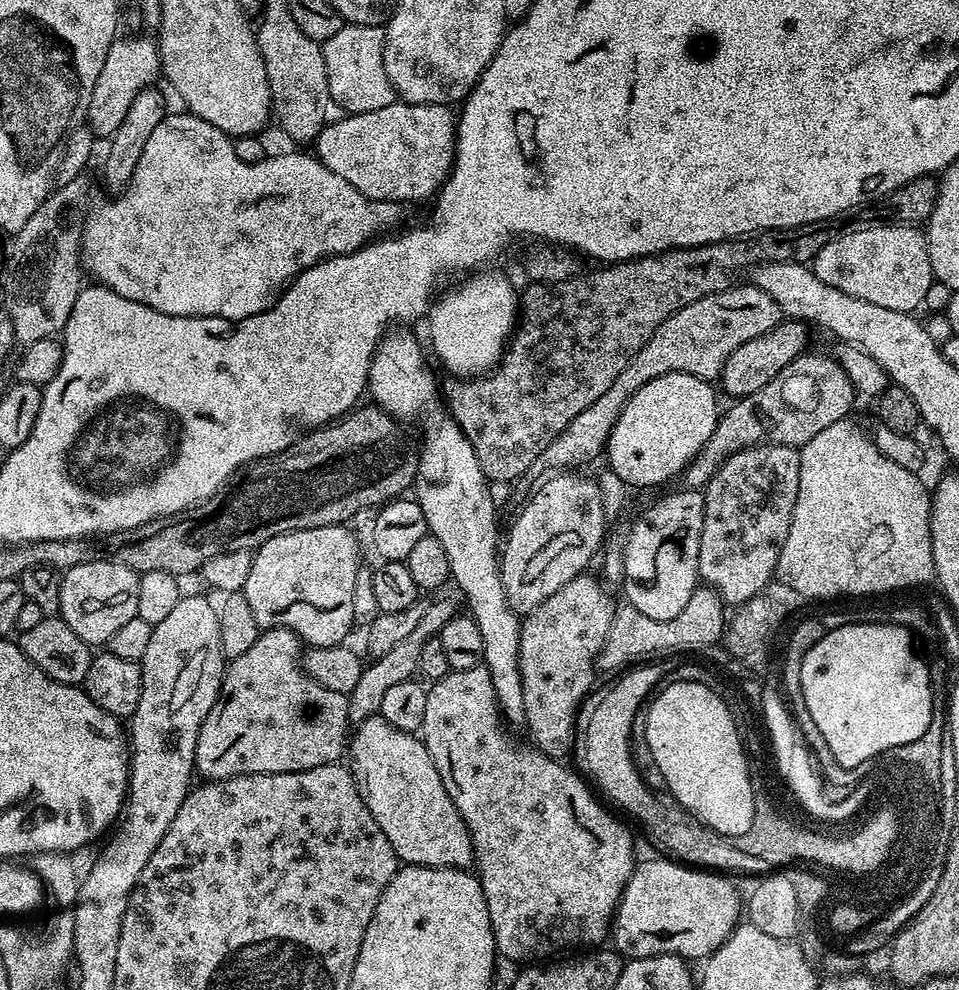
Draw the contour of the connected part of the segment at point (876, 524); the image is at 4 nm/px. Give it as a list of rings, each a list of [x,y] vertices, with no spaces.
[[[845,418],[834,422],[834,426],[826,426],[819,434],[814,434],[810,442],[806,442],[800,449],[800,477],[798,478],[798,502],[794,502],[794,514],[790,522],[790,534],[780,551],[780,558],[776,563],[776,576],[779,583],[790,586],[790,590],[798,590],[809,598],[818,598],[822,592],[836,591],[871,591],[872,589],[891,588],[899,581],[903,584],[931,585],[934,580],[934,552],[931,550],[931,510],[932,497],[929,489],[924,489],[921,477],[910,470],[902,470],[898,462],[890,462],[886,454],[878,450],[871,435],[863,432],[852,418]]]

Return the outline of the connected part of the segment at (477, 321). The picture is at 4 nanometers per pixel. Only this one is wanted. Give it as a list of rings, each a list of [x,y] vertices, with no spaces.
[[[492,270],[461,279],[464,281],[457,288],[441,295],[428,309],[426,325],[432,348],[456,378],[475,378],[493,371],[518,324],[518,288],[516,292],[506,277],[488,271]]]

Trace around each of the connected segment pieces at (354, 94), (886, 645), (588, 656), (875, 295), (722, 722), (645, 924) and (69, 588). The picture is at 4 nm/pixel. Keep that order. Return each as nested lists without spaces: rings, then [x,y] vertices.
[[[369,22],[367,24],[349,24],[345,23],[342,30],[338,30],[338,34],[334,34],[329,40],[323,41],[322,47],[324,50],[324,61],[326,62],[326,70],[328,71],[328,95],[331,103],[336,104],[345,113],[351,114],[353,112],[369,112],[370,110],[382,110],[382,106],[390,106],[397,99],[397,94],[392,88],[390,78],[386,78],[386,66],[384,65],[384,28],[378,26],[375,28],[375,23]]]
[[[837,624],[801,659],[798,679],[804,683],[808,708],[812,708],[823,736],[828,736],[832,752],[844,764],[856,764],[888,744],[904,744],[924,732],[931,676],[924,676],[912,649],[908,636],[900,636],[897,628],[844,628]]]
[[[588,575],[566,582],[558,594],[550,594],[546,602],[527,613],[520,626],[522,682],[526,686],[540,684],[538,748],[553,758],[564,758],[576,747],[576,711],[594,687],[592,679],[598,676],[596,660],[604,651],[606,634],[610,634],[610,622],[617,609],[609,589]]]
[[[887,223],[872,224],[869,228],[853,227],[842,233],[818,250],[810,267],[826,286],[834,286],[842,294],[862,298],[862,302],[874,302],[874,306],[886,306],[886,310],[915,313],[934,282],[928,238],[919,227]]]
[[[707,683],[701,688],[676,684],[656,700],[652,720],[648,720],[648,740],[652,740],[652,752],[656,752],[668,782],[673,783],[673,791],[692,812],[700,812],[720,832],[744,832],[752,820],[755,795],[746,787],[749,764],[740,760],[738,730],[734,730],[737,717],[728,705],[729,701]]]
[[[672,858],[644,860],[635,865],[632,877],[626,882],[616,915],[612,918],[610,940],[621,957],[637,960],[657,954],[683,956],[689,962],[703,961],[717,952],[736,929],[742,916],[742,896],[724,874],[712,870],[697,870]]]
[[[81,559],[73,568],[67,569],[62,575],[62,598],[60,599],[60,616],[90,646],[107,645],[108,639],[117,632],[124,623],[130,622],[138,610],[138,582],[137,572],[130,570],[119,559],[112,560],[84,560]]]

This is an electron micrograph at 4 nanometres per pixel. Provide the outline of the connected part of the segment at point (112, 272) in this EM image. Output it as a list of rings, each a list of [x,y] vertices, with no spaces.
[[[180,110],[177,116],[168,114],[164,120],[160,121],[158,126],[150,133],[150,138],[147,138],[144,152],[138,158],[137,168],[134,170],[132,181],[124,189],[123,193],[115,197],[116,200],[100,217],[93,219],[91,223],[85,227],[82,237],[82,268],[85,273],[92,275],[91,279],[95,283],[103,284],[104,287],[114,290],[114,294],[122,294],[122,298],[130,298],[130,302],[142,302],[142,306],[150,306],[150,310],[158,310],[162,314],[170,314],[171,316],[217,316],[218,318],[226,318],[227,320],[245,320],[251,316],[256,316],[260,312],[266,312],[268,309],[275,306],[276,301],[284,295],[289,284],[304,271],[305,268],[312,268],[315,264],[321,264],[322,261],[330,256],[343,256],[345,252],[353,252],[358,250],[362,245],[367,244],[379,237],[381,234],[391,233],[393,230],[401,227],[400,219],[404,216],[405,205],[403,203],[395,204],[389,200],[367,200],[358,190],[354,190],[354,186],[350,186],[350,182],[346,182],[346,178],[338,178],[338,174],[334,174],[334,170],[330,170],[323,162],[316,159],[315,155],[306,153],[304,150],[296,150],[300,152],[288,152],[285,156],[265,155],[262,162],[242,162],[242,158],[238,158],[238,154],[234,154],[234,146],[232,140],[222,130],[218,130],[214,126],[210,126],[210,122],[206,122],[202,118],[189,114],[187,111]]]

